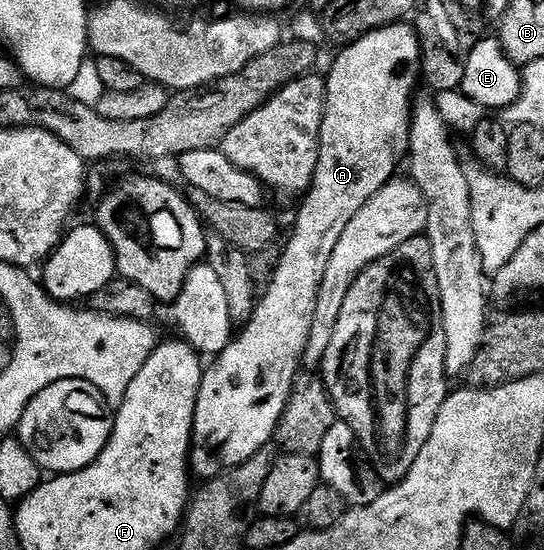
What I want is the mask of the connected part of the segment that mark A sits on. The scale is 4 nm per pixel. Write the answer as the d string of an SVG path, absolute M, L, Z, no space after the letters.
M400 22L398 24L390 24L384 28L378 28L373 32L367 32L361 39L355 40L354 43L346 45L342 49L343 52L331 64L331 73L326 73L325 83L327 85L327 107L323 110L323 125L321 126L321 134L319 135L319 157L317 158L317 166L313 174L313 182L311 187L307 189L302 197L303 205L299 208L299 213L295 216L295 229L291 232L291 237L287 240L287 249L283 252L283 257L279 260L279 265L275 268L275 273L271 276L271 285L267 289L262 289L261 295L258 297L255 305L255 313L251 319L242 327L240 332L243 332L232 339L229 347L222 352L214 361L215 364L206 369L203 373L203 381L199 387L199 397L197 398L197 406L195 407L195 430L191 437L191 459L190 467L193 469L196 477L203 476L204 481L213 480L217 476L223 475L229 468L236 468L245 462L249 462L249 458L253 458L253 454L257 454L261 449L268 447L274 441L275 431L279 425L281 414L287 405L287 399L291 397L291 387L295 385L295 377L300 375L301 365L303 364L303 355L307 349L309 336L313 330L314 311L317 310L317 294L321 290L321 278L325 278L325 270L329 266L329 258L333 258L333 250L337 247L337 241L341 238L341 234L345 231L345 226L349 226L351 219L357 215L357 210L361 210L361 206L365 206L365 202L369 202L369 198L373 198L373 194L377 194L377 190L381 190L381 186L385 186L390 180L396 179L399 168L399 163L404 163L405 157L408 155L411 147L411 113L413 111L413 101L415 96L415 83L420 83L421 80L421 36L417 31L414 32L410 28L410 23Z

